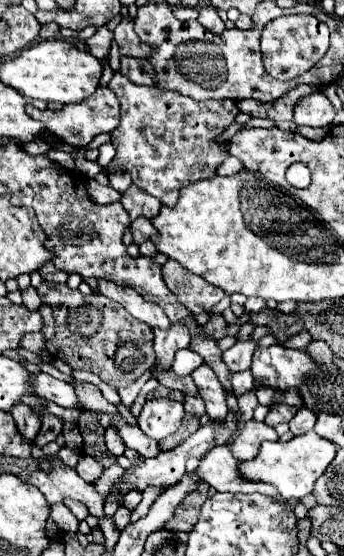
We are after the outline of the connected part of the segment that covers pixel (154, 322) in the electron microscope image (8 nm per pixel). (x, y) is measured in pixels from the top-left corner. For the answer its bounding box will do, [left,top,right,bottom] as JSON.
[99,279,169,329]

